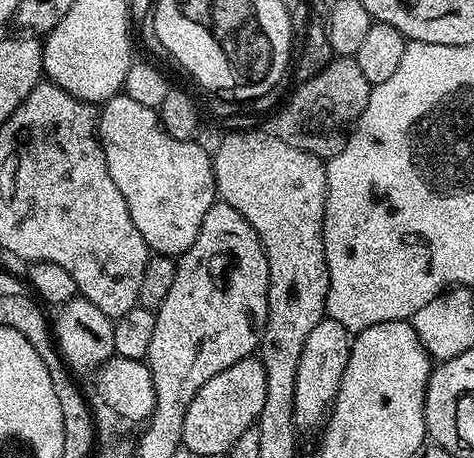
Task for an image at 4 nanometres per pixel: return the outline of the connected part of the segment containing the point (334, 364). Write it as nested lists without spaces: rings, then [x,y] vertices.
[[[326,315],[317,327],[313,327],[313,331],[309,331],[305,348],[301,350],[301,363],[297,363],[297,391],[293,391],[296,430],[318,430],[326,422],[331,404],[341,387],[341,375],[345,375],[345,367],[349,363],[352,340],[350,331]]]

